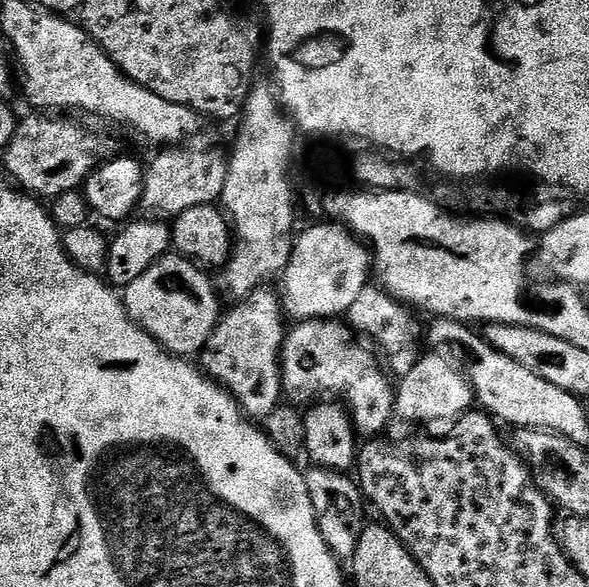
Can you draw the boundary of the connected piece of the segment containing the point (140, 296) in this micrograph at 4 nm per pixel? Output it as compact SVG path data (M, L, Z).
M166 254L124 289L125 308L137 324L152 334L166 351L182 358L200 353L209 343L223 307L213 297L213 284L198 261L180 254Z

